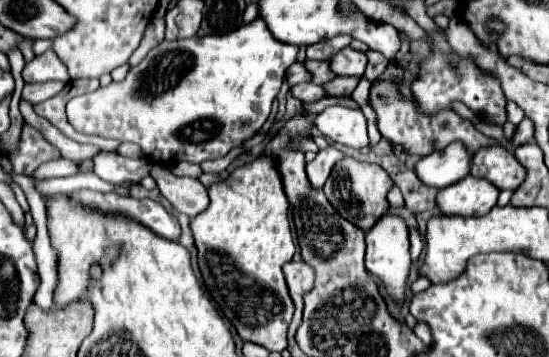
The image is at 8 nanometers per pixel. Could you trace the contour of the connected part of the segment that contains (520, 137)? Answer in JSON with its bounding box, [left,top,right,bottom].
[513,119,533,147]

